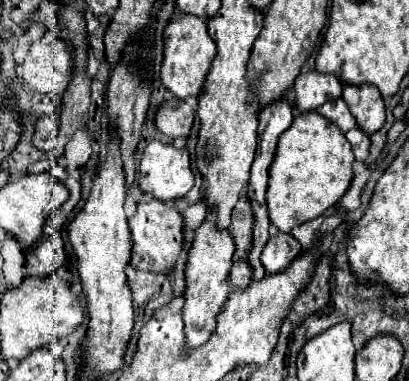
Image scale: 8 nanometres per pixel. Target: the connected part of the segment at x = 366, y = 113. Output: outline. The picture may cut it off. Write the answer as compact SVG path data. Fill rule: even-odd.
M348 85L344 87L342 99L350 105L350 113L364 133L372 135L384 125L386 109L380 91L374 85Z

